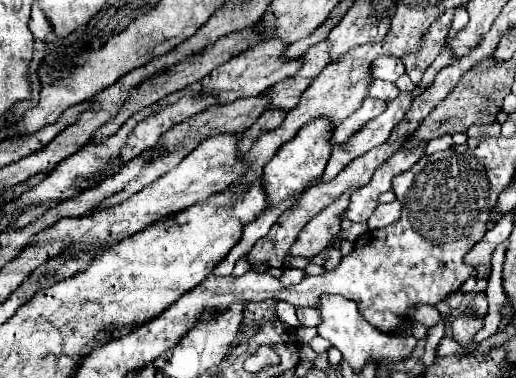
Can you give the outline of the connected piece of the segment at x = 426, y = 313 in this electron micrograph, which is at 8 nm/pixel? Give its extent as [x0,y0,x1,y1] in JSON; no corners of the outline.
[410,306,440,328]

